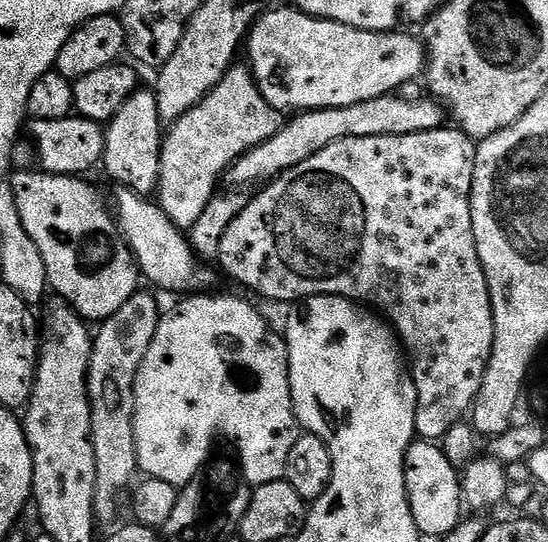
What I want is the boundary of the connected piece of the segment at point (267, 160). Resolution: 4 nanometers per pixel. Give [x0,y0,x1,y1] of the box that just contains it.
[226,94,445,186]

